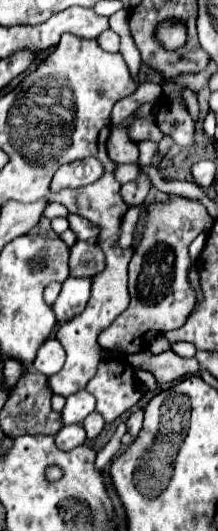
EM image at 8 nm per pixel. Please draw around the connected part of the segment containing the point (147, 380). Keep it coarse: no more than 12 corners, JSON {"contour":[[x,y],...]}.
{"contour":[[136,371],[140,387],[154,391],[158,387],[150,371]]}

